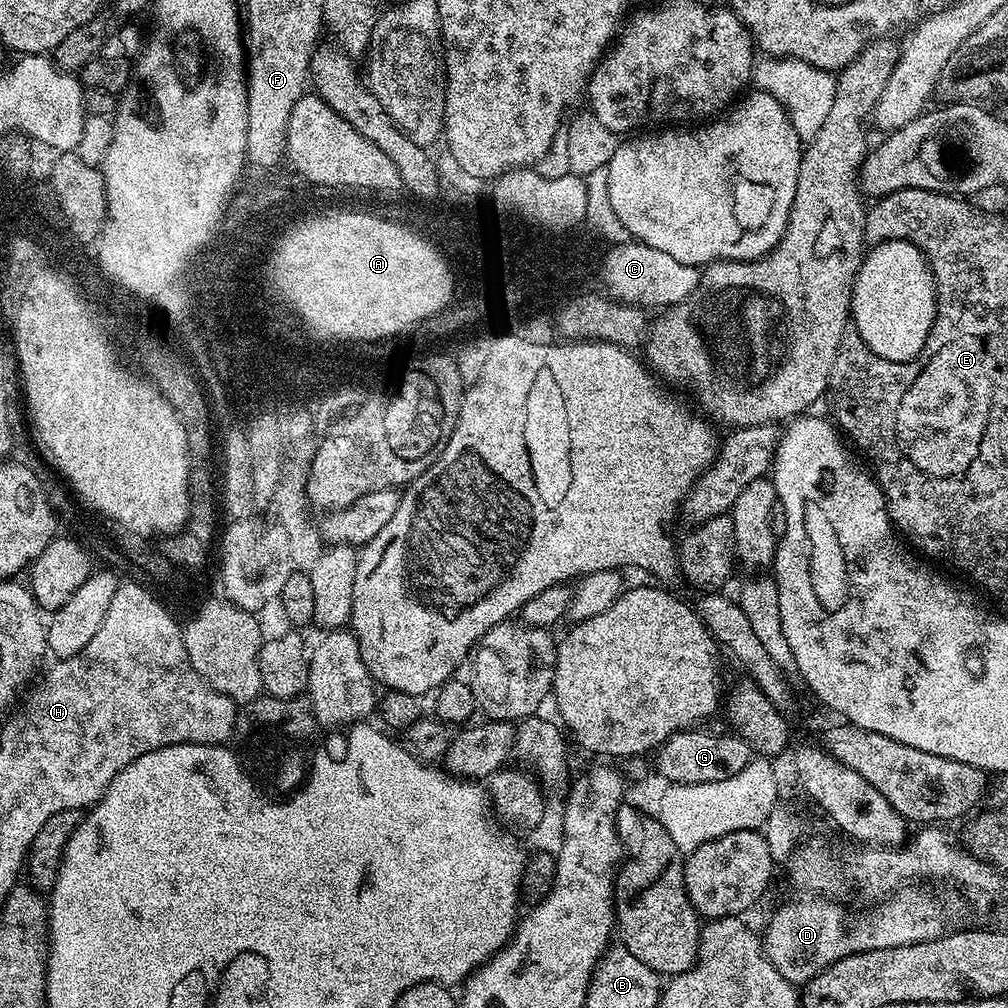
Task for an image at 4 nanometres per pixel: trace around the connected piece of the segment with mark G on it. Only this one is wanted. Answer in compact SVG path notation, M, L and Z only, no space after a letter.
M693 726L687 730L674 733L670 739L660 745L654 756L654 768L673 784L701 784L702 782L722 782L722 778L734 778L742 766L746 766L754 759L754 749L742 737L724 732L699 732L699 727Z

